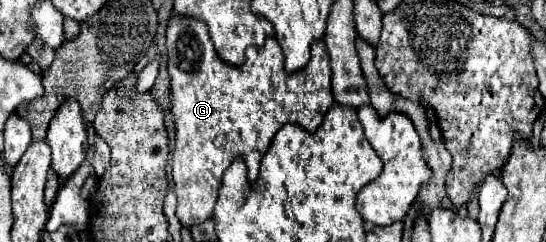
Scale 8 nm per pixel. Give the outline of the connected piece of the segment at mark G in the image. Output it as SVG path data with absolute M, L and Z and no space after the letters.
M192 16L172 18L166 32L168 72L172 78L172 114L176 122L176 150L172 156L172 180L178 196L178 220L182 226L196 226L212 218L224 170L238 158L248 166L248 180L258 178L260 160L266 154L274 134L284 124L296 124L308 132L316 132L326 110L334 104L330 88L330 58L322 40L312 44L312 58L304 70L288 74L282 64L282 50L274 38L266 38L264 46L246 49L246 66L236 68L222 62L214 50L208 28Z

